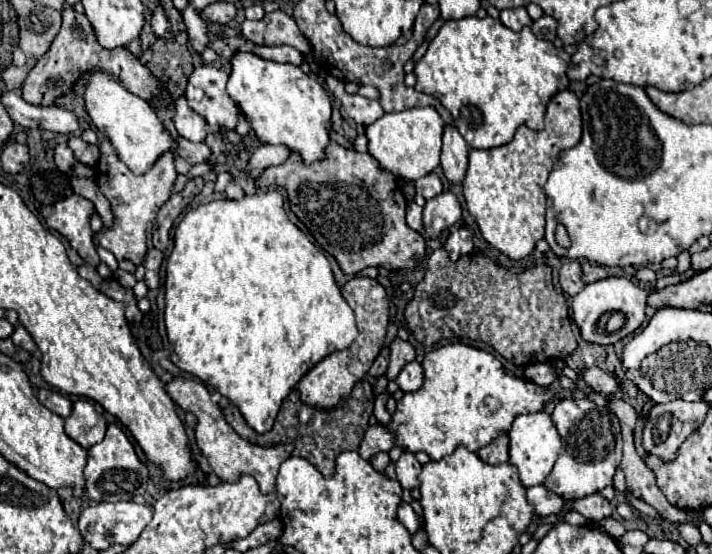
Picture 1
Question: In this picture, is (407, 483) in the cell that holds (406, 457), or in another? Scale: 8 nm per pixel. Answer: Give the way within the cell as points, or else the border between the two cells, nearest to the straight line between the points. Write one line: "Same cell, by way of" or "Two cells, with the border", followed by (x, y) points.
Same cell, by way of (403, 470)

